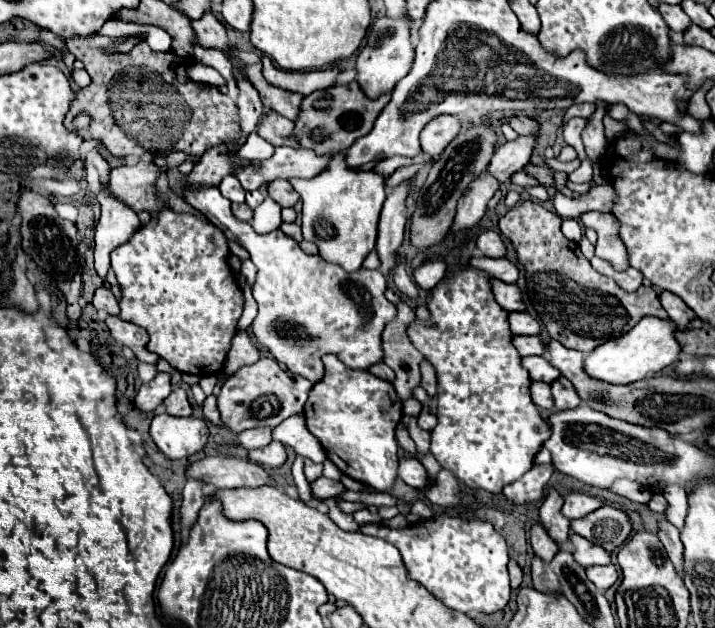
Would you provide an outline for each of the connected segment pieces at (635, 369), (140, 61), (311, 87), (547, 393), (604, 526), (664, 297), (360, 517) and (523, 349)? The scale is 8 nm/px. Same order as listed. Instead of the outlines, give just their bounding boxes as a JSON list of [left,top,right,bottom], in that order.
[[584,317,680,385],[66,35,240,155],[262,57,340,95],[532,383,554,409],[570,505,632,551],[660,291,696,325],[354,509,382,525],[514,335,546,357]]

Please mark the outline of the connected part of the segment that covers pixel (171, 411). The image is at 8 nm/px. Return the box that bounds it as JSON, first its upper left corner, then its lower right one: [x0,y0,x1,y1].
[164,387,192,417]

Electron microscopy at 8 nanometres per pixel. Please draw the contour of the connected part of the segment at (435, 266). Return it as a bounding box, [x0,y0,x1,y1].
[412,261,446,289]

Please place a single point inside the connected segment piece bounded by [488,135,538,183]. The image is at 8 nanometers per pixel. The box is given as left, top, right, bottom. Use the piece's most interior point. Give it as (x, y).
(513, 155)

